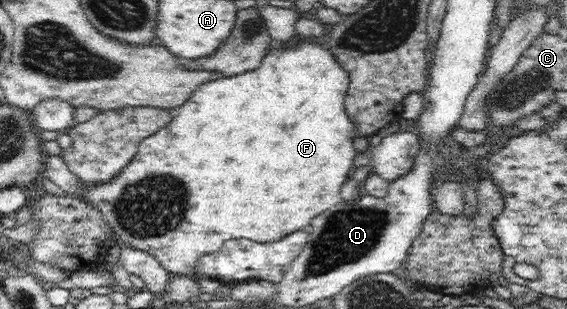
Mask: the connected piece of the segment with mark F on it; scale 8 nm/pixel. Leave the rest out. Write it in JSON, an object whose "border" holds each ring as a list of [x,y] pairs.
{"border":[[[306,42],[297,44],[293,48],[270,50],[263,58],[261,66],[256,70],[214,79],[199,86],[193,96],[174,112],[171,122],[166,127],[155,131],[155,134],[147,135],[147,138],[139,143],[135,156],[123,168],[123,171],[105,184],[85,188],[83,196],[101,211],[103,219],[114,234],[114,240],[119,245],[127,245],[141,252],[152,254],[172,276],[197,278],[199,260],[205,254],[217,252],[224,242],[233,239],[249,239],[262,243],[277,242],[287,234],[301,229],[307,230],[310,222],[319,214],[341,203],[339,192],[341,192],[343,182],[348,179],[347,172],[353,166],[353,156],[356,153],[356,148],[353,148],[351,144],[351,140],[357,136],[356,126],[351,120],[347,120],[347,114],[343,108],[343,98],[345,98],[349,82],[351,82],[349,73],[341,68],[341,65],[333,58],[331,51],[324,49],[320,44]]]}

